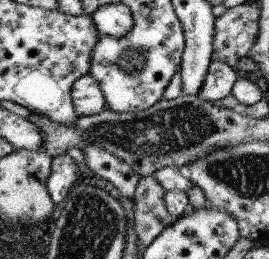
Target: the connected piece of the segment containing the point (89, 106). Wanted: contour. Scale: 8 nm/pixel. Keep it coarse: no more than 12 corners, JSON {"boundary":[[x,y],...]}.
{"boundary":[[79,76],[70,100],[79,117],[107,108],[91,76]]}

